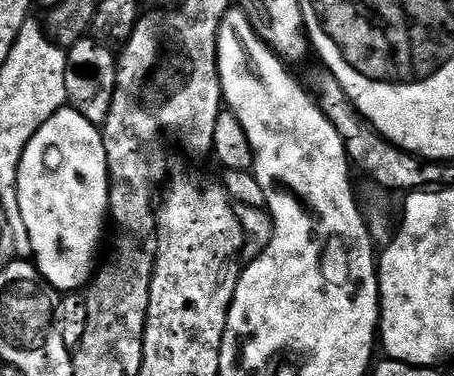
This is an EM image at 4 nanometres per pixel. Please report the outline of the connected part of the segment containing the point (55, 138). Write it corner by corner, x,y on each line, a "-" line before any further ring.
64,107
57,111
57,115
53,115
53,119
49,119
41,127
41,131
37,131
37,135
33,135
33,139
29,139
29,143
25,147
25,151
21,155
21,167
17,175
17,199
21,207
21,219
25,221
25,231
32,243
33,264
39,270
39,274
47,280
54,289
59,290
60,294
66,295
82,290
84,286
90,282
96,268
97,260
95,256
99,253
99,244
103,241
103,228
109,225
109,187
111,180
109,179
109,171
111,168
107,165
107,156
105,155
105,143
103,142
103,134
100,126
89,123
89,119
85,119
85,115
81,115
76,109

